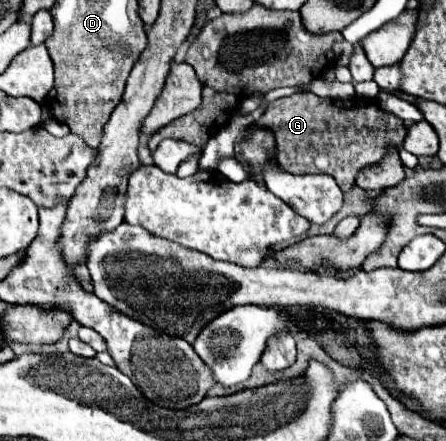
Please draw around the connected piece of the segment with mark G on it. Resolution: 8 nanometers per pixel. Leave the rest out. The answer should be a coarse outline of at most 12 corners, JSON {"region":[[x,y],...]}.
{"region":[[294,93],[254,125],[274,133],[280,169],[332,175],[398,149],[404,123],[360,97]]}

